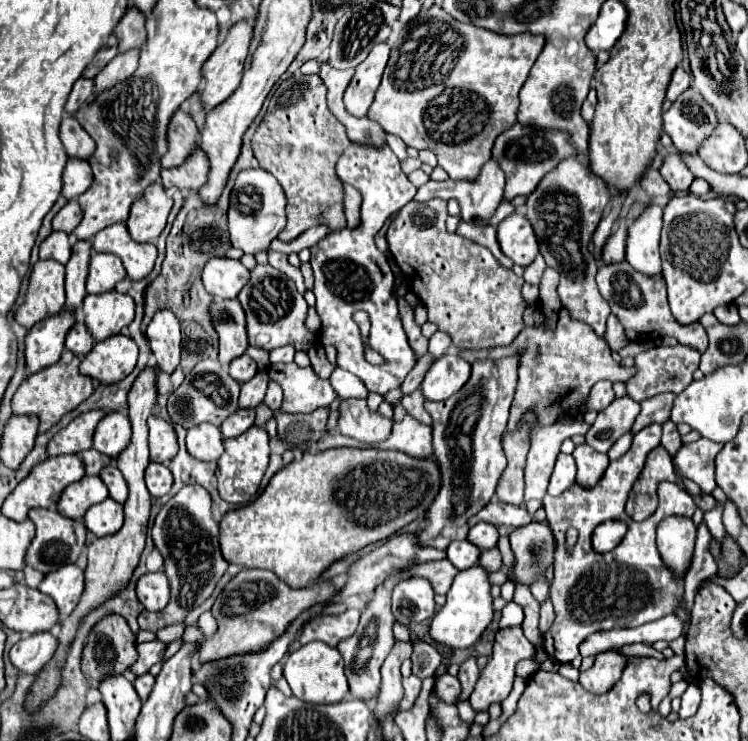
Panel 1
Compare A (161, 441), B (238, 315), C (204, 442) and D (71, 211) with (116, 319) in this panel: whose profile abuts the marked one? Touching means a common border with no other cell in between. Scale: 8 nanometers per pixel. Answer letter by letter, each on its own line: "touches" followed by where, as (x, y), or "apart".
A: apart
B: apart
C: apart
D: apart

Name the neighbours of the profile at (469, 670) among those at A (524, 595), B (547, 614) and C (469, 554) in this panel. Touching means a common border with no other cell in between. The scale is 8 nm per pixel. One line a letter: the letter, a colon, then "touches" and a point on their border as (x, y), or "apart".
A: apart
B: apart
C: apart

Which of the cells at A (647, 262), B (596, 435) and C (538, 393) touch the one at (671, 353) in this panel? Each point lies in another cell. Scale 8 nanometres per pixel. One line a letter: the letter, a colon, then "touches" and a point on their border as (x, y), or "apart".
A: apart
B: touches (632, 398)
C: touches (631, 375)

